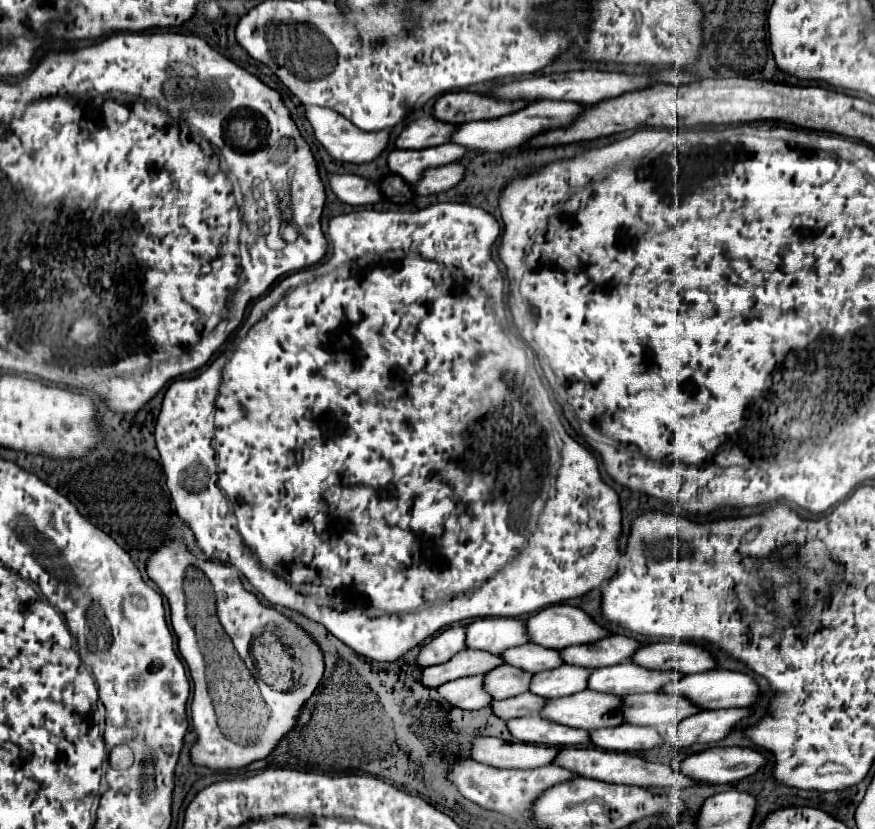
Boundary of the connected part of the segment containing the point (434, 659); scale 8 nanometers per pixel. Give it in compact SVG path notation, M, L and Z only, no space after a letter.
M448 627L426 645L422 645L416 661L420 667L430 667L448 661L454 653L464 649L464 627Z

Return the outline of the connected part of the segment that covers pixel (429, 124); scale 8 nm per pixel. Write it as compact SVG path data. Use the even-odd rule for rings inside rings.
M416 119L410 125L402 129L398 139L394 141L396 149L426 149L436 147L450 141L450 133L454 131L454 125L442 125L440 121L428 119Z

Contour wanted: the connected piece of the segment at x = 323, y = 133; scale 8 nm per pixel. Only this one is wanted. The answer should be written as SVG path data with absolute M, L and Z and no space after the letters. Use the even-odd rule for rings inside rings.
M306 107L304 111L308 123L312 125L314 129L314 137L316 141L328 151L328 155L332 159L338 159L338 161L348 161L348 163L368 163L372 161L374 157L378 157L386 145L388 145L388 131L376 131L376 133L366 133L358 127L354 127L350 121L346 121L342 115L334 113L332 109L326 109L326 107Z

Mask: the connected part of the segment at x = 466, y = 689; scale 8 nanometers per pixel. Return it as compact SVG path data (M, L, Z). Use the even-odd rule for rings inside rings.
M462 677L448 681L438 687L438 693L454 707L460 709L482 709L490 703L490 695L482 689L482 677Z

